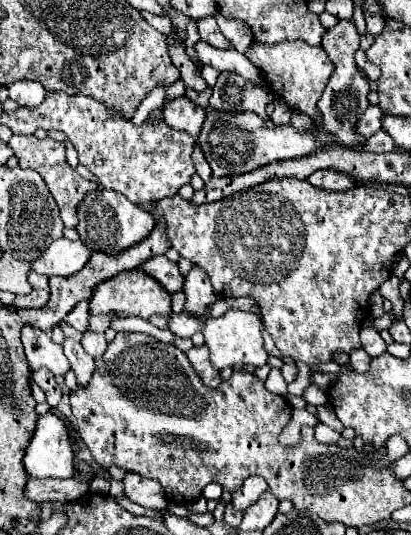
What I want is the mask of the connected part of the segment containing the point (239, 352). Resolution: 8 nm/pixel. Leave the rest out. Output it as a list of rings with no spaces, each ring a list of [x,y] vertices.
[[[228,310],[226,314],[218,318],[208,318],[202,328],[204,344],[208,346],[210,364],[216,370],[224,370],[228,366],[264,366],[268,352],[264,350],[262,330],[260,330],[260,318],[254,312],[242,312],[242,310]]]

